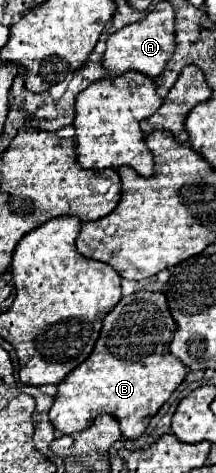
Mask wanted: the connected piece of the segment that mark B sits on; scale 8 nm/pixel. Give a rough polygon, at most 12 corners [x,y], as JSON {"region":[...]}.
{"region":[[165,292],[105,316],[59,384],[61,434],[111,412],[137,440],[187,368]]}

